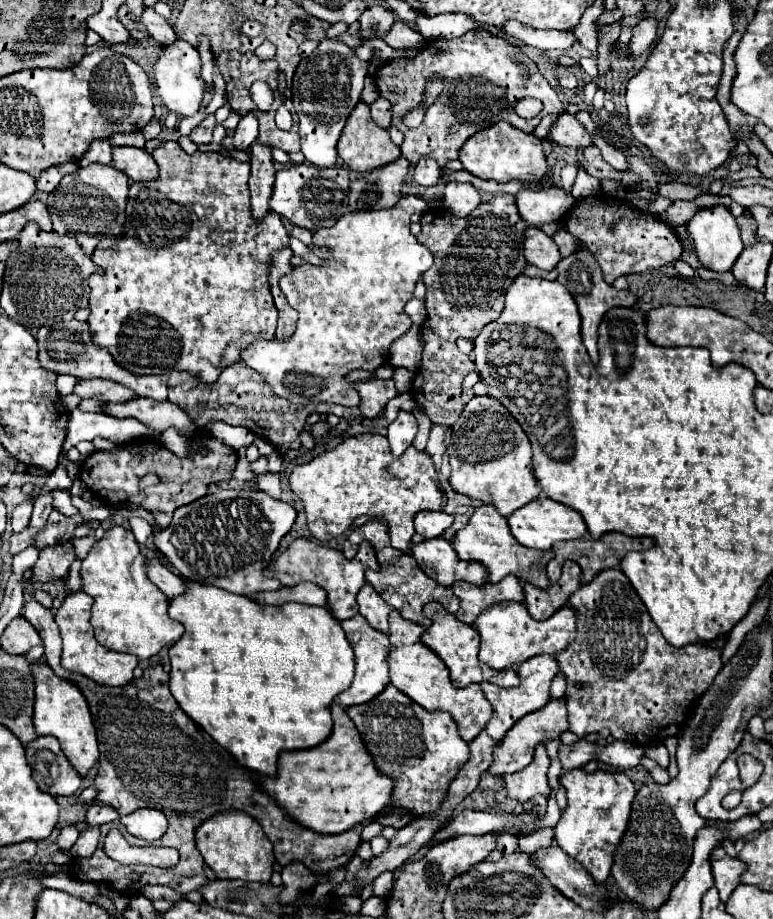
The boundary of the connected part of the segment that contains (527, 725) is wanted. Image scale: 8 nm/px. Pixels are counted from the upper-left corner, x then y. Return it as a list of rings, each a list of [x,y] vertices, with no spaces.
[[[567,697],[551,699],[547,703],[547,707],[543,707],[543,711],[533,711],[531,715],[519,719],[519,723],[515,723],[515,727],[511,727],[511,735],[507,735],[507,739],[503,739],[503,743],[499,743],[499,747],[493,753],[495,759],[493,759],[493,765],[491,765],[489,773],[505,775],[505,773],[515,773],[519,769],[525,769],[533,761],[533,753],[535,753],[535,747],[539,743],[559,739],[561,733],[567,731],[567,729],[569,729]]]

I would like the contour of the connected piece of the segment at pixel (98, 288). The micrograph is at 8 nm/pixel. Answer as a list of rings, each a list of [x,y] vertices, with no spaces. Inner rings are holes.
[[[163,141],[161,147],[157,147],[151,155],[159,165],[159,177],[155,181],[131,185],[129,203],[127,203],[127,219],[125,219],[121,237],[117,237],[115,243],[111,243],[105,249],[97,247],[97,251],[91,255],[93,263],[103,269],[103,275],[91,275],[89,277],[91,315],[89,315],[87,323],[89,323],[91,335],[93,335],[93,343],[109,349],[109,353],[115,357],[115,361],[135,375],[167,375],[167,369],[199,373],[199,369],[209,367],[209,365],[223,369],[229,363],[239,359],[239,349],[251,345],[257,339],[267,339],[267,341],[275,339],[277,311],[275,311],[275,305],[273,305],[273,297],[271,297],[271,291],[269,291],[267,277],[269,277],[273,253],[279,251],[279,249],[287,249],[291,237],[289,237],[281,217],[275,211],[269,211],[261,221],[253,219],[249,189],[247,189],[247,181],[249,181],[249,165],[247,163],[239,163],[231,157],[217,153],[217,151],[207,151],[207,153],[197,151],[193,155],[189,155],[175,141]],[[165,323],[169,323],[169,327],[173,327],[173,331],[177,331],[177,335],[165,333]]]

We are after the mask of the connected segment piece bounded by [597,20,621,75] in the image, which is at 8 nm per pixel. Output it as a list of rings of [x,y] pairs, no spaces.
[[[621,20],[600,27],[598,31],[598,71],[599,75],[606,74],[611,69],[610,48],[617,42],[621,32]]]

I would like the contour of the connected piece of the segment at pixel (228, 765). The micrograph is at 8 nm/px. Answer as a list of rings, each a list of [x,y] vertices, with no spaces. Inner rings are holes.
[[[25,601],[21,615],[43,637],[45,661],[49,663],[49,667],[59,677],[79,685],[81,693],[89,703],[101,751],[99,773],[93,783],[93,787],[97,789],[95,801],[113,807],[119,813],[119,817],[131,815],[139,807],[153,807],[163,811],[169,819],[167,835],[163,835],[153,843],[131,835],[123,823],[101,825],[99,827],[101,837],[95,855],[85,861],[73,859],[75,879],[91,883],[111,883],[111,887],[119,893],[135,893],[139,891],[139,887],[147,883],[169,885],[179,893],[197,891],[199,887],[203,887],[203,883],[207,883],[207,877],[203,873],[203,857],[195,845],[195,829],[211,815],[229,809],[245,811],[259,821],[265,835],[273,843],[273,853],[279,865],[299,861],[313,875],[327,875],[339,867],[345,867],[353,859],[361,841],[363,825],[355,825],[353,829],[339,835],[321,835],[289,819],[289,815],[285,815],[281,807],[251,781],[249,769],[241,767],[223,747],[219,747],[199,725],[195,725],[183,713],[183,709],[169,691],[169,673],[165,673],[161,665],[143,671],[143,685],[133,681],[125,687],[99,687],[99,683],[83,675],[71,675],[69,671],[63,671],[63,667],[59,665],[61,639],[51,609],[43,607],[37,601]],[[111,827],[117,827],[131,845],[175,847],[181,859],[175,867],[169,869],[121,865],[103,851],[103,841]]]

